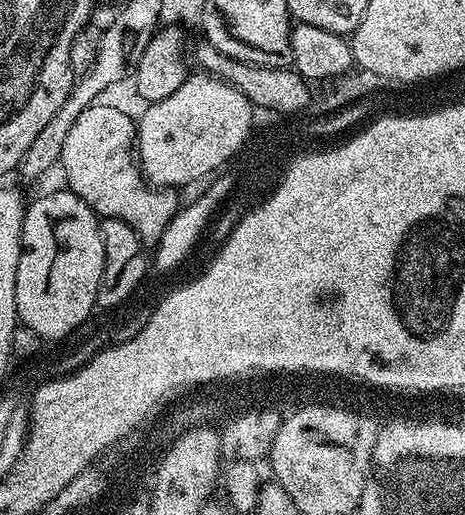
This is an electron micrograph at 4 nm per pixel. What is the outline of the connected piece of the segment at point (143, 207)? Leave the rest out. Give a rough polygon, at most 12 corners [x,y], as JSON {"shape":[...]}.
{"shape":[[87,107],[63,143],[68,189],[157,244],[179,211],[145,181],[135,122]]}

